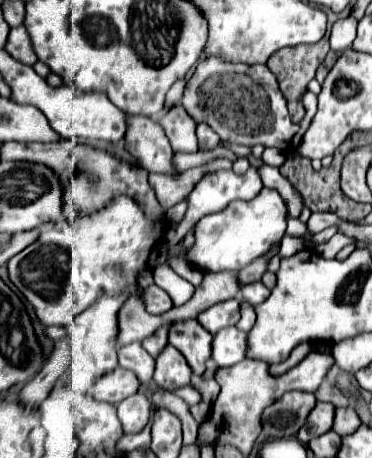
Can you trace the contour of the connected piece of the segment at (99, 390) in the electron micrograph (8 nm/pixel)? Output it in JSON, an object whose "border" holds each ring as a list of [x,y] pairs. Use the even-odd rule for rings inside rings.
{"border":[[[116,368],[114,372],[100,378],[90,392],[96,400],[118,404],[124,398],[136,394],[140,390],[140,386],[142,386],[142,382],[136,380],[136,374],[132,374],[130,370],[124,370],[124,368]]]}

